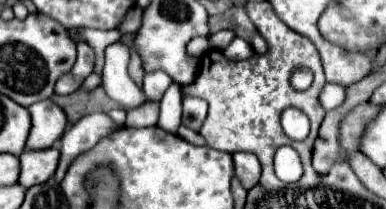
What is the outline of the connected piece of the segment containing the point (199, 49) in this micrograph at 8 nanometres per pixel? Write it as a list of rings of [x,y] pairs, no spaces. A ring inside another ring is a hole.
[[[196,37],[186,46],[189,55],[200,57],[209,50],[208,38]]]

